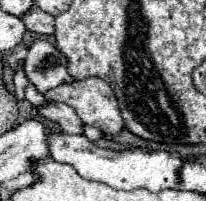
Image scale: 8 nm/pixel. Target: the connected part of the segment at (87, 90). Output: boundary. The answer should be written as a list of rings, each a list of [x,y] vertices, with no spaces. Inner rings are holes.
[[[102,78],[76,80],[74,84],[62,84],[44,94],[50,102],[62,102],[76,110],[80,120],[88,126],[100,128],[104,134],[118,134],[124,128],[122,114],[118,110],[116,96]]]

